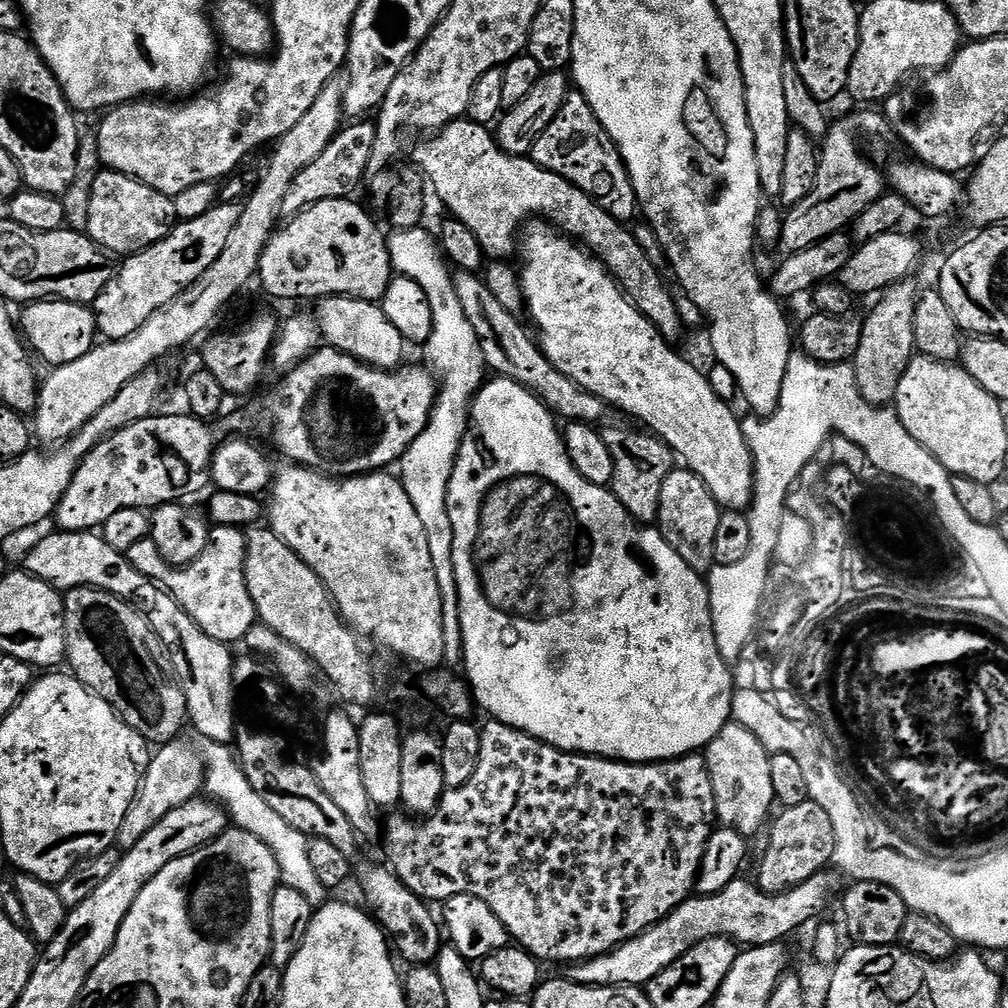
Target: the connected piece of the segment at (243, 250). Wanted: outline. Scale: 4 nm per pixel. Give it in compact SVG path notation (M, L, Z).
M335 79L324 87L322 94L318 94L318 102L314 102L314 106L310 106L310 110L306 110L302 122L298 122L298 126L294 126L294 130L290 130L282 139L276 141L271 149L273 152L272 157L268 160L268 169L265 170L260 185L257 188L255 185L251 189L250 195L243 201L238 226L234 226L234 230L230 230L230 238L226 238L226 250L222 250L222 254L218 254L218 262L214 262L214 266L210 266L210 270L206 270L206 274L202 274L202 278L194 281L186 291L175 296L171 302L159 308L154 314L150 314L150 318L146 318L146 322L142 322L142 326L138 326L138 330L134 330L134 334L121 340L97 343L82 358L78 358L78 362L53 367L49 371L52 373L45 380L43 377L38 388L34 413L34 419L36 419L36 424L34 420L34 432L39 439L41 436L46 443L52 444L51 446L71 440L76 433L82 430L82 426L86 426L86 422L90 422L90 418L94 418L94 414L98 414L98 410L102 410L102 406L106 406L106 402L110 402L116 397L118 390L122 390L122 386L126 386L131 380L135 380L138 374L142 374L146 369L160 362L156 360L178 351L179 348L186 347L191 340L196 340L201 335L200 340L208 332L207 328L219 318L220 311L251 280L253 283L257 279L260 259L266 250L268 240L277 227L276 219L281 219L280 207L290 186L298 178L298 174L302 174L302 170L306 170L306 166L310 166L310 162L314 162L314 158L318 158L322 154L322 150L326 150L326 146L330 146L336 133L340 131L344 119L344 84L339 79Z

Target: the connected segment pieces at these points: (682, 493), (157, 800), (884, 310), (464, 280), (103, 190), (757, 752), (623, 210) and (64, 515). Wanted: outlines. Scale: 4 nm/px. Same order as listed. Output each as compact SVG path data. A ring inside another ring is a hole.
M673 467L662 482L662 498L658 506L656 524L664 535L664 541L677 552L695 572L707 574L716 564L714 558L714 537L718 535L718 518L722 509L720 503L710 494L706 482L698 478L689 468Z
M169 742L155 749L154 755L148 761L148 767L144 769L144 779L140 782L140 790L135 800L132 801L126 818L122 818L118 844L121 849L127 850L146 834L170 810L178 810L186 802L197 799L201 795L206 784L206 760L200 756L188 744L181 742Z
M912 282L893 284L879 297L880 304L869 310L868 317L863 317L858 350L851 365L858 390L868 404L888 406L895 401L898 382L902 382L902 374L906 374L908 363L913 360L916 352L914 310L917 295L918 288Z
M457 271L452 277L452 285L456 287L458 302L462 305L462 314L466 314L466 322L470 322L470 326L474 326L474 334L480 343L485 365L491 371L493 368L496 371L493 373L497 377L513 380L521 384L523 388L530 389L561 421L597 422L596 420L603 418L604 411L606 411L604 399L590 394L585 388L578 386L570 378L566 378L566 374L559 372L550 362L550 358L540 351L540 345L534 339L533 333L531 331L528 333L520 325L521 317L517 313L508 312L506 306L502 306L502 302L498 302L498 298L494 298L494 294L490 294L490 286L486 286L477 273Z
M101 170L90 194L89 226L86 235L109 254L127 258L166 238L177 223L177 201L121 172Z
M729 722L708 743L706 759L714 786L717 821L738 830L746 838L752 838L760 827L763 829L769 823L776 804L774 785L770 779L769 752L754 733L738 723Z
M569 91L566 102L562 102L562 110L558 110L558 118L554 118L554 122L550 122L550 126L546 126L534 142L530 159L566 178L566 182L574 182L578 190L586 190L586 194L590 194L590 198L594 198L594 202L615 220L632 222L637 219L636 191L628 177L628 168L610 134L606 134L602 122L598 122L598 114L594 114L590 102L586 102L583 92Z
M153 414L147 416L144 420L134 422L130 426L126 426L122 430L118 430L113 436L107 436L101 444L94 446L94 450L90 450L90 454L85 456L83 462L77 466L74 478L70 482L70 486L66 490L66 494L61 498L60 504L56 507L54 520L57 520L59 527L65 532L87 532L89 530L99 529L110 518L110 514L118 514L118 510L123 508L143 508L145 510L155 510L162 504L175 504L177 502L187 501L187 496L192 496L195 492L200 492L204 487L209 487L210 473L212 471L212 454L218 447L218 440L212 437L212 432L207 423L203 420L196 419L191 414L183 414L184 416L160 416L161 414Z

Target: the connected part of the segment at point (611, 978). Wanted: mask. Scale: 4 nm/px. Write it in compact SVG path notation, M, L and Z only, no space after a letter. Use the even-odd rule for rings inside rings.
M827 871L819 872L814 878L806 878L798 886L794 886L788 892L763 892L751 879L737 878L726 886L718 894L702 896L693 894L684 903L680 904L664 920L660 920L652 928L647 928L642 934L638 934L625 944L619 944L614 950L610 950L601 956L595 956L592 960L586 960L579 964L571 965L567 969L567 979L574 984L595 984L597 988L614 988L617 986L647 986L666 966L678 962L686 950L698 946L698 942L706 942L706 938L726 936L735 940L740 946L766 946L787 941L791 932L799 930L803 924L808 924L828 904L832 896L832 880Z

